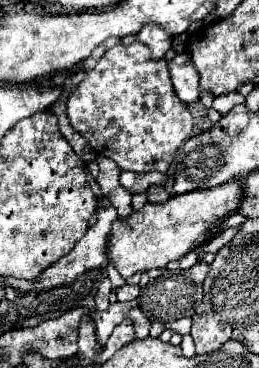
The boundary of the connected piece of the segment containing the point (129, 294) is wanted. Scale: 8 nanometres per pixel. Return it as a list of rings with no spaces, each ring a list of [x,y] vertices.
[[[124,284],[124,286],[116,288],[118,302],[132,302],[132,300],[136,300],[136,298],[138,298],[138,292],[140,292],[140,288],[138,288],[138,286],[128,286],[128,284]]]

